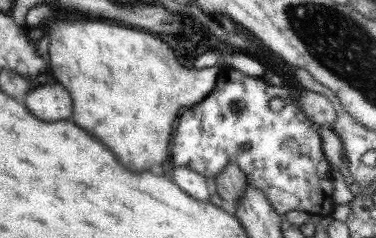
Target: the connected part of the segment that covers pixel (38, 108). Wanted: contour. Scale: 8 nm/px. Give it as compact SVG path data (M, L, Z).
M53 79L43 80L41 86L30 89L22 102L35 118L45 122L69 119L73 112L69 91Z

